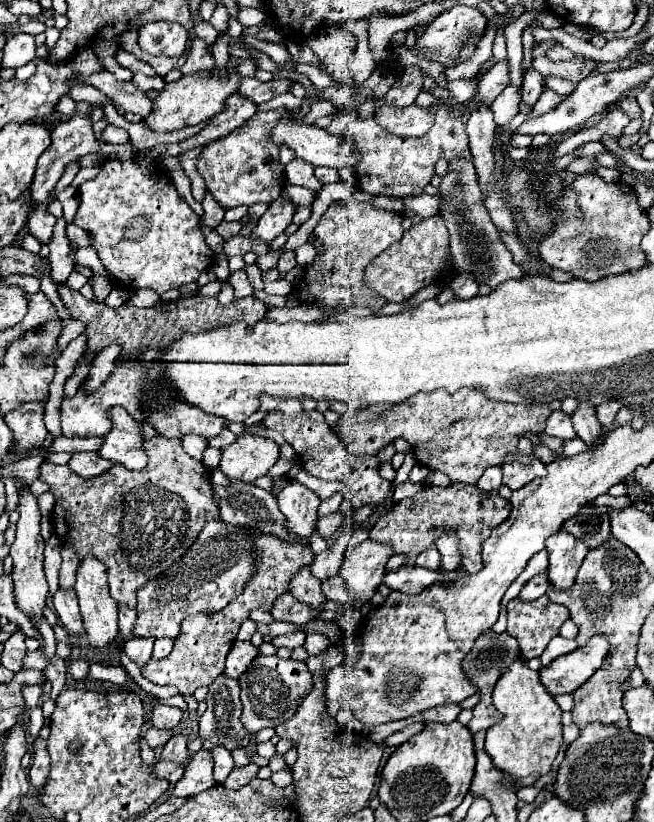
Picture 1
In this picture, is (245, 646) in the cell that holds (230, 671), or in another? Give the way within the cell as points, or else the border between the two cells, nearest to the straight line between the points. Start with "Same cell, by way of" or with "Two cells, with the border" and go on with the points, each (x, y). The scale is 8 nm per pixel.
Same cell, by way of (230, 667)

